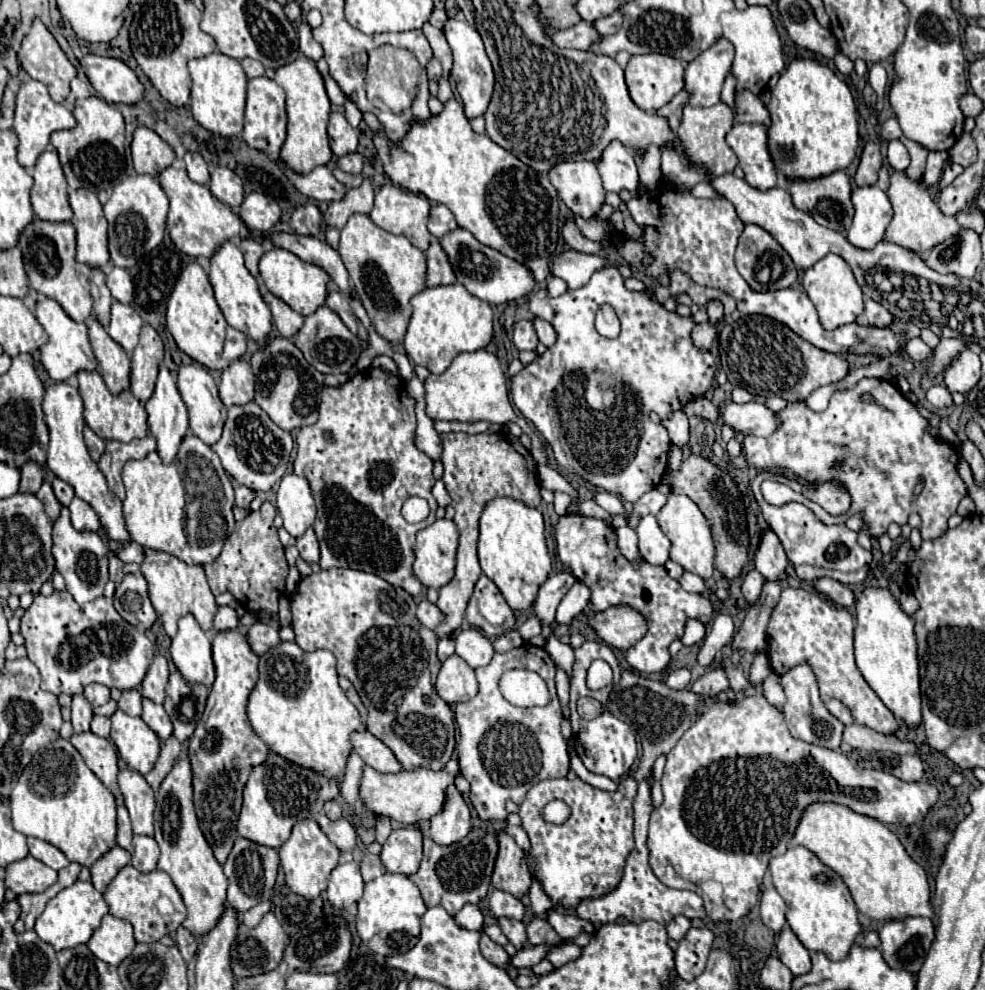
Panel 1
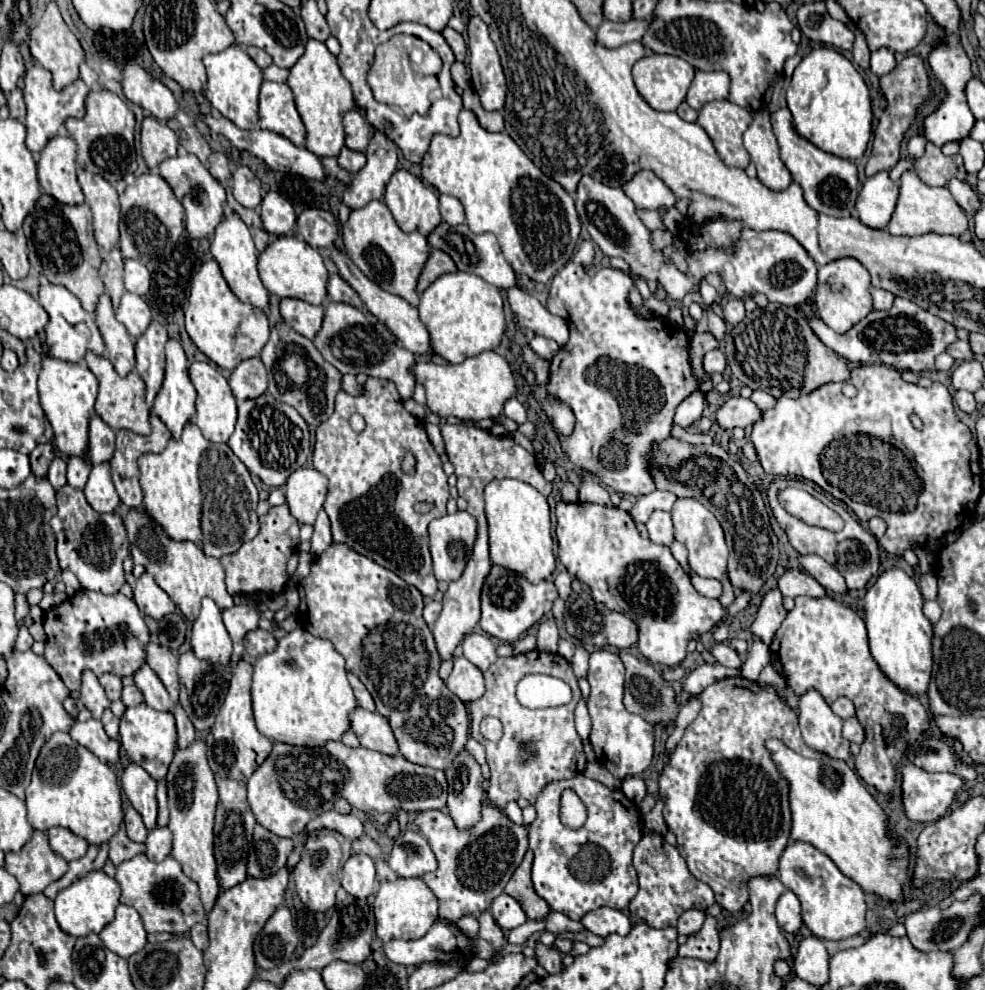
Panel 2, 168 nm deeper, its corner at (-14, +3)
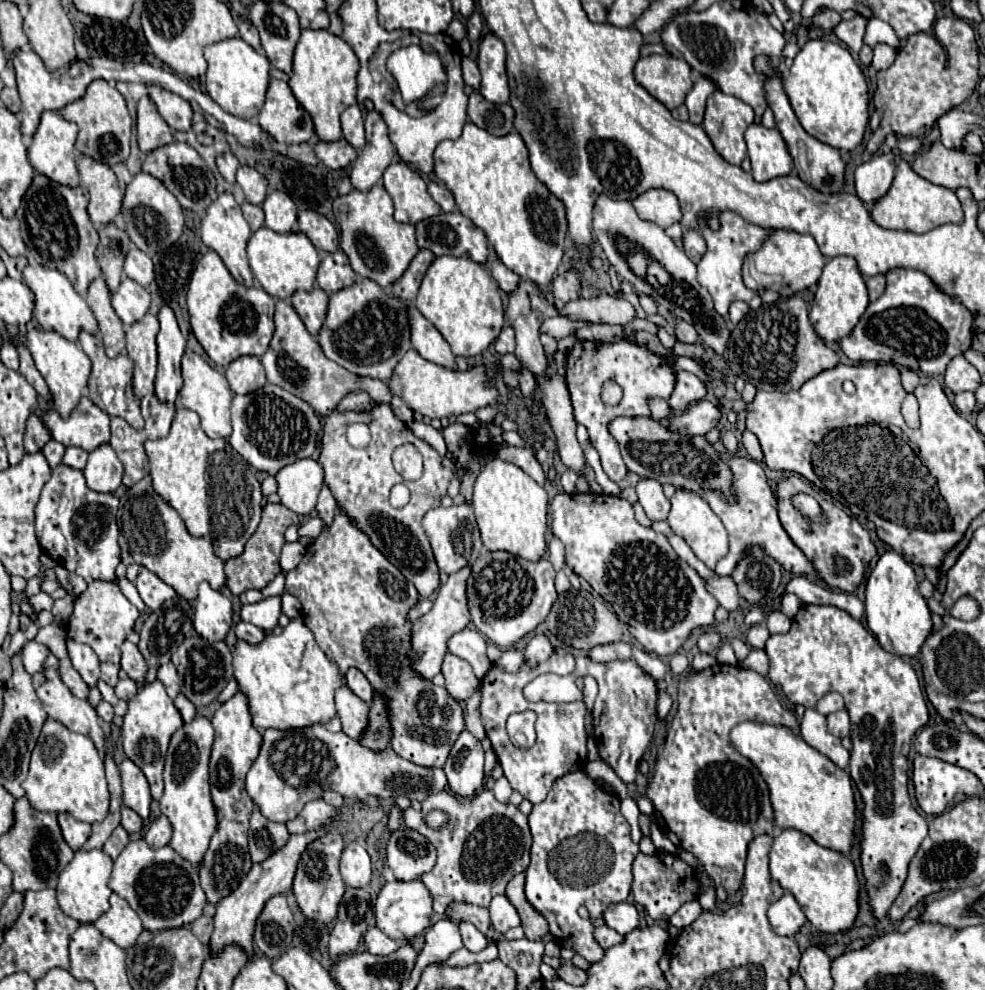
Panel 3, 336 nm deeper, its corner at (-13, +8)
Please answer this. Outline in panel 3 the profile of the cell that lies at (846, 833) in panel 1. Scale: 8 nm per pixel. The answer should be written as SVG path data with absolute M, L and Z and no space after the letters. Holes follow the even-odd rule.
M757 721L739 723L731 729L729 743L747 757L765 779L771 793L775 827L797 829L827 849L849 853L855 829L855 799L847 771L839 769L829 757L781 725Z

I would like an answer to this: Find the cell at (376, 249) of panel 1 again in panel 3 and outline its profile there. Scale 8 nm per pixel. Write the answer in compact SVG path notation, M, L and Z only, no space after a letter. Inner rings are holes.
M381 181L365 193L351 189L347 195L339 195L333 201L333 215L341 231L341 249L347 253L355 273L379 281L383 287L391 287L391 281L407 269L411 257L419 251L415 243L415 227L393 219L393 201Z

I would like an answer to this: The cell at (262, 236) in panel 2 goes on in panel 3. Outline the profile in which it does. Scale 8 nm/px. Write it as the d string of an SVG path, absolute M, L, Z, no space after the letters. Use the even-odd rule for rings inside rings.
M243 199L243 201L241 201L241 209L243 209L243 215L245 215L245 219L247 219L251 231L263 227L265 213L263 213L263 209L261 209L259 205L253 205L253 203L249 203L249 201Z

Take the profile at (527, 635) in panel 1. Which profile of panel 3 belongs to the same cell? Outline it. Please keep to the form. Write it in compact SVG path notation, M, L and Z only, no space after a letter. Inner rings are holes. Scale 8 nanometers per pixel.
M507 649L507 651L501 653L501 657L497 661L493 661L493 665L501 667L503 671L509 671L509 673L519 671L521 669L521 663L523 663L523 655L517 649Z

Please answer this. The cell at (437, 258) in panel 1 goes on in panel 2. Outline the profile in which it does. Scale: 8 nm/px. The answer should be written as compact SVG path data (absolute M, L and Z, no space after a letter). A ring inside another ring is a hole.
M432 250L430 252L430 258L420 274L420 282L418 282L418 292L424 292L436 278L440 278L442 274L450 274L450 272L456 272L456 264L452 262L452 258L442 252L442 250Z

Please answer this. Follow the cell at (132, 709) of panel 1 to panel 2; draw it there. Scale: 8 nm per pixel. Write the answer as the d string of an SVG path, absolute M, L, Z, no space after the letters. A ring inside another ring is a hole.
M132 684L132 686L124 686L124 692L122 692L122 702L126 706L138 706L144 702L144 696L142 692Z

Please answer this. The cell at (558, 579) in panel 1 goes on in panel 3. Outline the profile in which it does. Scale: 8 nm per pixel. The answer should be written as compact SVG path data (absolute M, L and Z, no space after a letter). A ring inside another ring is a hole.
M535 635L529 645L525 647L523 651L523 659L525 659L525 665L529 669L535 669L539 663L547 661L547 657L553 653L553 647L549 643L549 639L545 635Z

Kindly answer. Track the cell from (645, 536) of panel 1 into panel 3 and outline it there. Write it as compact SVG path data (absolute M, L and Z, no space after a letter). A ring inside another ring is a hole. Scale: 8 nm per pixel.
M641 477L635 489L637 489L637 495L639 495L641 507L645 509L647 517L651 521L667 519L667 513L669 513L671 505L669 505L669 499L663 495L663 485L659 481Z

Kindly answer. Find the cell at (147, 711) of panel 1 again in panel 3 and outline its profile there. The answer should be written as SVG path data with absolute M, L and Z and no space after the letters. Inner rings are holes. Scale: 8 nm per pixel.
M123 641L121 645L121 669L133 679L133 681L143 681L143 673L147 673L147 663L143 661L143 655L139 653L137 645L131 641Z

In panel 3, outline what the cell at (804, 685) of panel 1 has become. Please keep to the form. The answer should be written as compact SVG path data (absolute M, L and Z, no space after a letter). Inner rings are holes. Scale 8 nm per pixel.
M815 709L805 711L805 717L801 719L801 737L819 753L827 755L837 767L845 769L849 765L849 751L841 745L839 737L833 737L827 731L827 717L815 713Z

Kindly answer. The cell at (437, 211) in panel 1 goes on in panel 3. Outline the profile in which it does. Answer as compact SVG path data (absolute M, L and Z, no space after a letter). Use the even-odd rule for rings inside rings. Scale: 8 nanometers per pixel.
M429 181L429 183L427 183L427 191L429 191L429 195L435 199L435 203L437 203L445 213L449 213L449 211L455 209L455 199L453 199L451 191L449 191L445 185L441 185L441 183L437 183L437 181Z

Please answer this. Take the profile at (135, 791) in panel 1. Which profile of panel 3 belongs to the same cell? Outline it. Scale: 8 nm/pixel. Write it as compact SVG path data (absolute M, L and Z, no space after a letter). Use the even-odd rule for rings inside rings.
M125 759L119 765L121 771L121 781L123 781L123 803L137 811L143 819L149 817L149 805L151 805L151 795L149 795L149 785L143 773L139 773L139 767L131 761Z

